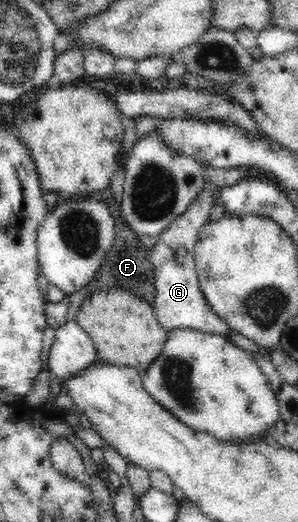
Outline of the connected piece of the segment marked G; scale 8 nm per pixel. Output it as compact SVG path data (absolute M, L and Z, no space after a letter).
M205 181L204 188L192 205L184 211L182 216L170 225L169 229L156 236L156 244L150 249L150 263L154 263L153 286L154 297L150 302L158 324L168 333L174 329L194 329L203 333L232 337L234 330L217 313L212 311L201 290L197 278L194 260L195 245L199 232L209 221L212 208L218 205L218 186Z

